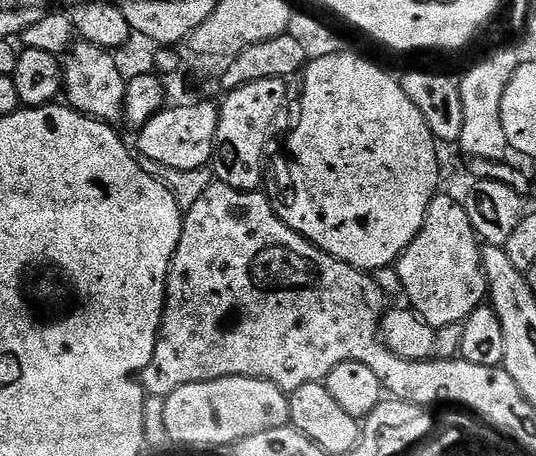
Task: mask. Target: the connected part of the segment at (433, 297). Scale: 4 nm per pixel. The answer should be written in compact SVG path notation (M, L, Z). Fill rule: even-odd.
M446 192L436 194L429 204L429 212L423 221L421 232L405 248L400 256L397 269L403 285L402 293L407 294L410 309L419 314L430 326L436 328L449 324L464 323L478 306L484 305L487 293L487 277L483 271L483 252L481 239L475 233L473 224L469 220L469 212L462 201L450 198Z

